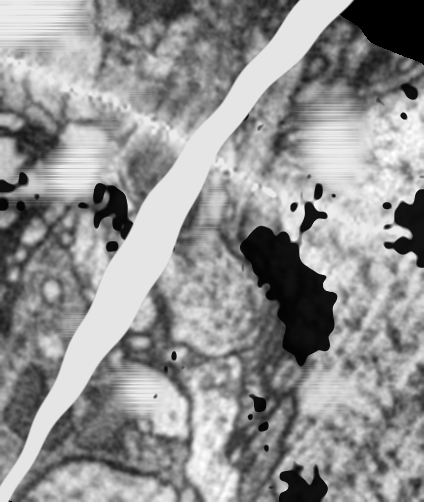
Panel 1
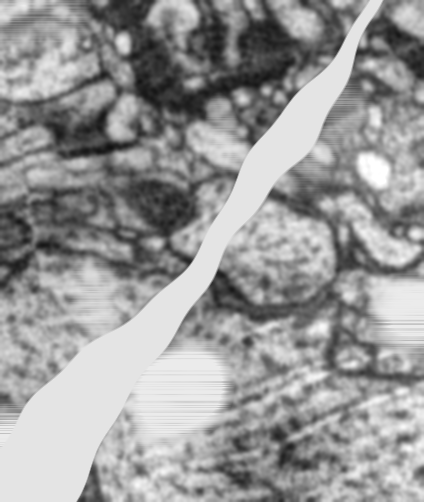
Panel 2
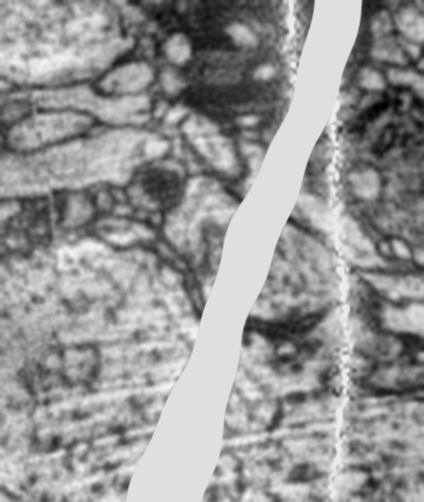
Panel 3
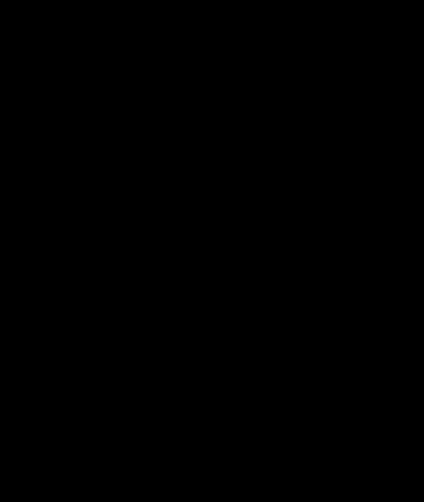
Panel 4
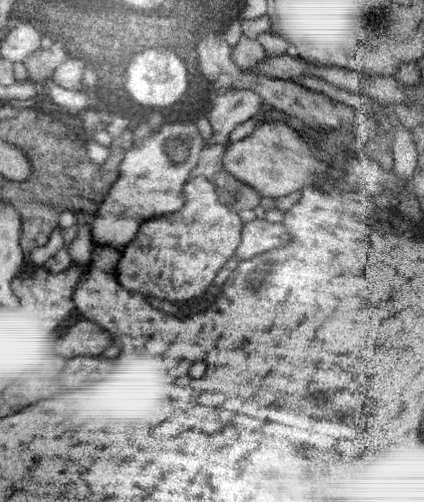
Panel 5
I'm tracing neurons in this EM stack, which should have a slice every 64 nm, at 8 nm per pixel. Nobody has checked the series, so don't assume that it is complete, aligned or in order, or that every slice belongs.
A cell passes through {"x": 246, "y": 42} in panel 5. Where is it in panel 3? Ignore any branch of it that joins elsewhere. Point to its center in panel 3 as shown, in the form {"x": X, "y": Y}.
{"x": 129, "y": 77}

